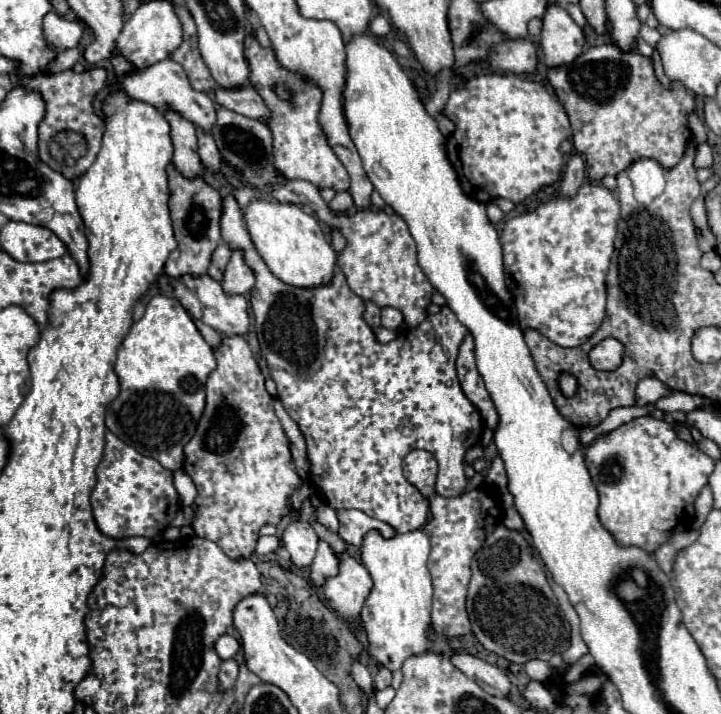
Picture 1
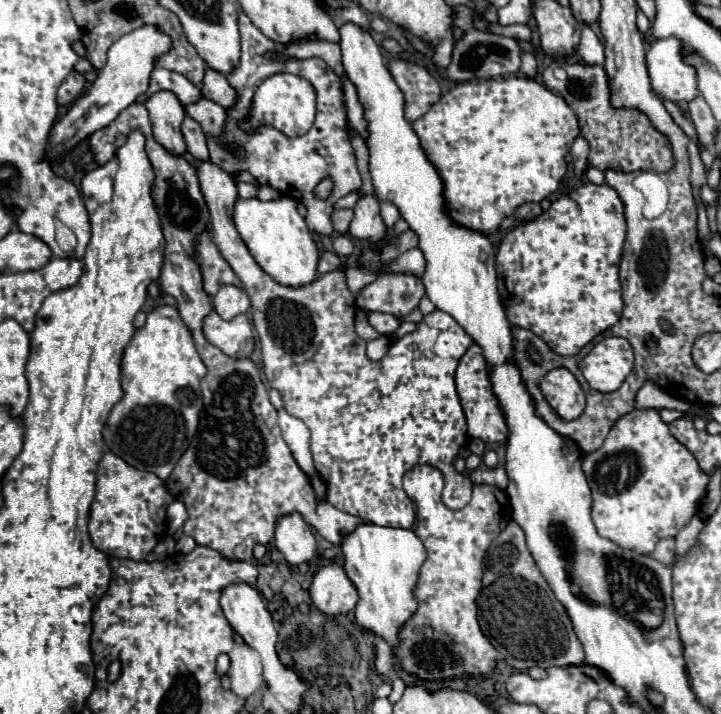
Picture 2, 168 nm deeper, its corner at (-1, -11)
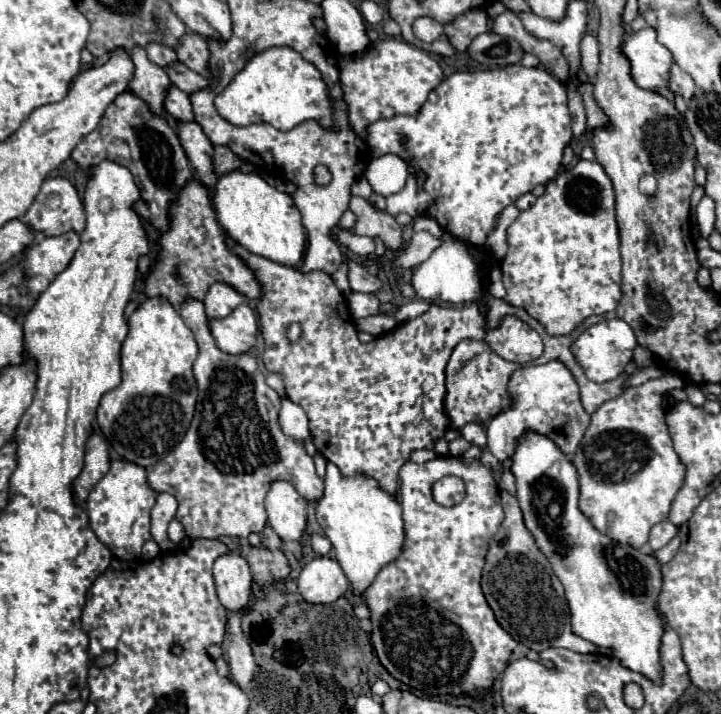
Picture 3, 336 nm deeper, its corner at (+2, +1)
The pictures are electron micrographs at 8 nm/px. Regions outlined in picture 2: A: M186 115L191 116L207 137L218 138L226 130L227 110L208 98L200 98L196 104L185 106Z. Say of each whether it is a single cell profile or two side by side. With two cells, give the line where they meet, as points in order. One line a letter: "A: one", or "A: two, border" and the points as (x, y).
A: one

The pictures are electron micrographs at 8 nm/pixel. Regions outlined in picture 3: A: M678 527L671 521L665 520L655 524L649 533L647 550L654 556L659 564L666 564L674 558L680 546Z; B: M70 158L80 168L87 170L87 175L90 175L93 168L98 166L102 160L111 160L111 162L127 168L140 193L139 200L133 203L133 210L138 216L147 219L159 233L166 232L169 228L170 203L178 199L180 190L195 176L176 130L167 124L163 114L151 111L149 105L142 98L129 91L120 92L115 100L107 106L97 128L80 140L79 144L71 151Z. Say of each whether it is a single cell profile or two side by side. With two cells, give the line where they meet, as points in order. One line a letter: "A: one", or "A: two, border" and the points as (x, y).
A: two, border (676, 536), (673, 536), (661, 547), (649, 551)
B: one

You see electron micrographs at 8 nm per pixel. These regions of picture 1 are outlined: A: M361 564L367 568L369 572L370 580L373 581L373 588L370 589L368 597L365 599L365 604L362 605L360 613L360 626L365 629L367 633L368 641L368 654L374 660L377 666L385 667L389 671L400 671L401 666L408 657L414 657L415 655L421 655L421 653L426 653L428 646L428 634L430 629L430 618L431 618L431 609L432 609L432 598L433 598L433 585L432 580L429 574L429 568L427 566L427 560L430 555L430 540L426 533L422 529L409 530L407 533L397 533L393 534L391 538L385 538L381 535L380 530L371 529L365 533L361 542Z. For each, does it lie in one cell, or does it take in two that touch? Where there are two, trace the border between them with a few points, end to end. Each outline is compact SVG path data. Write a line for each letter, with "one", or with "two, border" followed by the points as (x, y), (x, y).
A: one

